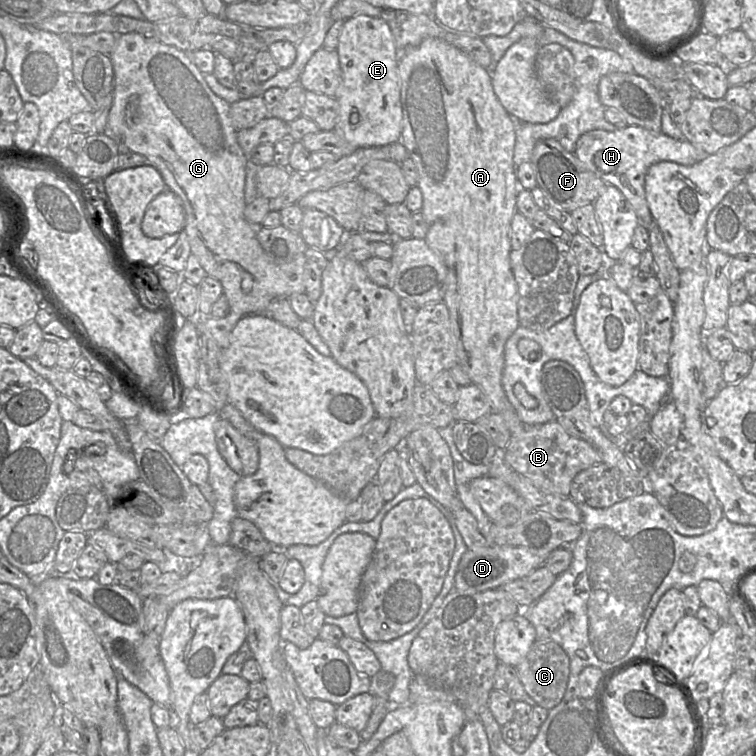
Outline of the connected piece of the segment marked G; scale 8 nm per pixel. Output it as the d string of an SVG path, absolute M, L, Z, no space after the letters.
M126 33L117 36L109 56L114 69L114 91L102 134L117 139L122 149L142 155L159 171L167 189L180 198L185 213L184 231L191 253L207 276L220 282L222 295L229 304L229 314L224 318L199 318L199 331L210 336L220 350L225 350L230 344L232 330L243 316L265 314L268 304L276 297L305 293L306 258L300 255L292 262L278 265L261 249L255 235L256 227L244 219L247 158L237 143L236 130L230 118L230 104L210 89L204 74L188 53L138 33Z

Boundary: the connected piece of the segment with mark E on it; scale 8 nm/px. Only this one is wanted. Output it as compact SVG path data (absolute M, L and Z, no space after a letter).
M357 15L341 23L336 51L342 80L336 94L339 117L333 129L357 148L385 146L399 141L402 124L398 52L389 24L380 17Z

